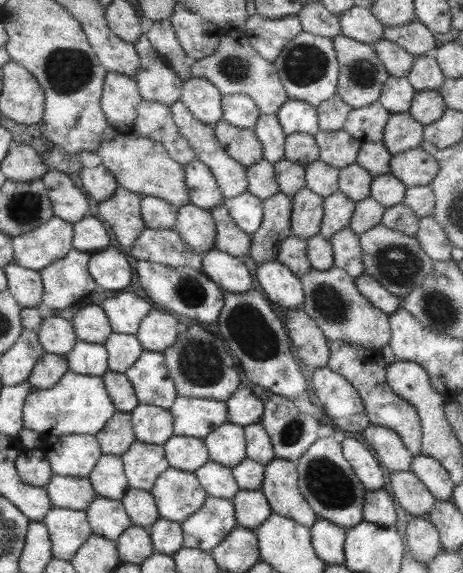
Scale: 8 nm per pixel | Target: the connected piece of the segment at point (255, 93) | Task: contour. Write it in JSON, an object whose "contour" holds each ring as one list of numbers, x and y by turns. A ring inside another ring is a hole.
{"contour":[[233,29,222,33,216,53,201,60,194,60,191,65,193,77,206,78,209,82,215,83,223,96,247,94,258,103,262,114,277,115,283,104,290,99,279,76,278,67,259,54,259,51,250,43,250,38,244,30]]}

